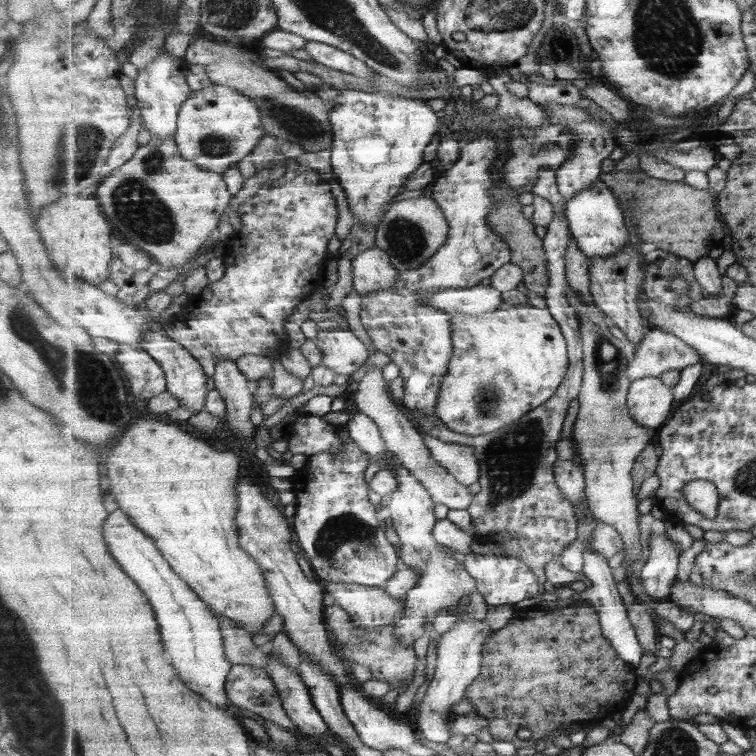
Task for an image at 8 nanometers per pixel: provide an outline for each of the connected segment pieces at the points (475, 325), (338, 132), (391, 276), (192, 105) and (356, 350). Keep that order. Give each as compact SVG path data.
M503 303L497 312L482 314L481 316L469 316L459 313L452 315L451 320L454 330L454 334L452 335L454 355L451 357L450 368L448 368L446 378L443 379L442 392L440 392L438 406L436 406L435 412L435 415L437 415L448 428L451 428L451 431L469 437L479 437L501 431L504 427L523 419L523 416L526 416L529 411L534 411L535 408L539 408L539 406L545 404L547 400L553 398L558 388L562 386L563 381L566 379L567 371L570 368L568 342L558 320L555 320L555 317L547 306L545 308L536 308L535 305L529 304L511 305Z
M353 89L341 91L341 94L339 94L339 97L335 100L338 106L336 106L332 114L330 114L330 119L334 128L334 143L329 149L331 152L332 171L340 182L340 185L343 187L343 190L347 195L349 208L355 215L355 219L357 219L358 223L365 223L365 225L369 225L369 223L379 224L380 220L383 219L383 216L386 215L386 212L390 208L393 198L395 198L397 194L401 194L403 190L406 190L408 178L410 178L410 176L425 162L423 150L431 144L433 136L440 135L447 129L446 126L439 121L439 116L437 116L437 114L435 114L435 112L425 103L426 100L427 98L401 98L400 96L389 96L381 93L365 93L365 91L355 91Z
M377 244L360 252L353 261L354 290L360 295L392 288L400 270L392 265L389 254Z
M213 84L193 94L183 103L178 116L178 131L175 138L185 160L190 160L211 172L224 174L235 167L240 161L249 158L258 142L267 135L262 127L262 114L259 107L249 96L243 95L226 85Z
M320 329L315 341L324 354L322 364L337 374L357 372L371 356L370 350L350 329Z

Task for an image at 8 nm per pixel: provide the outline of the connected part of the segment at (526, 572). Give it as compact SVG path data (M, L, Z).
M473 553L463 556L462 559L467 572L478 580L478 592L485 598L484 601L488 606L514 605L525 598L535 598L541 590L537 575L531 571L531 566L521 559Z

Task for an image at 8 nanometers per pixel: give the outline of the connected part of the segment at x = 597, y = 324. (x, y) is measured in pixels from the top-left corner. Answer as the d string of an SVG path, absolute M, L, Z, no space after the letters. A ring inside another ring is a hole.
M568 288L568 297L578 312L582 322L584 357L586 366L582 384L582 394L578 396L578 416L572 426L571 440L574 448L583 459L586 476L588 508L597 521L612 524L624 542L624 553L637 562L643 556L643 546L639 542L641 524L639 524L638 500L635 496L633 469L645 448L658 438L658 430L645 428L631 416L628 395L632 380L627 369L635 356L631 343L617 338L610 331L613 321L597 306L590 306L582 296Z

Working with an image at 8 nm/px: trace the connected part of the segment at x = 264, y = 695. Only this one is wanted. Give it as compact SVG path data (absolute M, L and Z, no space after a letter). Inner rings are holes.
M234 665L227 679L226 691L235 707L250 710L289 733L297 734L294 720L283 708L277 685L264 668Z

